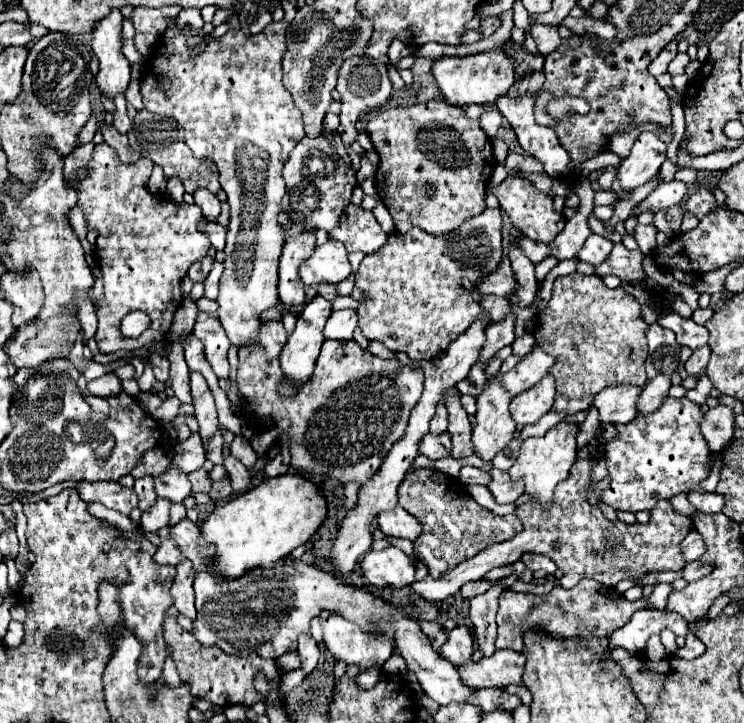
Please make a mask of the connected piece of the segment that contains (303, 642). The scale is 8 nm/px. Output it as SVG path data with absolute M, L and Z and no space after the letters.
M302 633L302 637L298 637L298 653L306 673L312 673L318 663L318 643L312 639L310 633Z

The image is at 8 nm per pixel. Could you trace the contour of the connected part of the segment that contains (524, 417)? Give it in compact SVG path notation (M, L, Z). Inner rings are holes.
M546 375L526 393L520 393L510 403L510 415L518 425L536 423L542 415L552 409L554 403L554 377Z

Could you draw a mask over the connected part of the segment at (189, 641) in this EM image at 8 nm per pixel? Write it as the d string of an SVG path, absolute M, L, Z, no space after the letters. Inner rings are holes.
M170 615L164 621L164 639L166 643L172 647L172 657L176 663L176 669L182 677L184 683L190 685L192 695L196 699L206 699L218 707L224 705L254 705L260 701L260 693L254 689L254 677L260 669L264 669L264 673L276 681L278 673L274 667L272 659L262 659L258 655L250 655L250 657L238 657L238 655L226 655L220 649L214 647L202 647L190 631L182 629L176 621L174 615Z

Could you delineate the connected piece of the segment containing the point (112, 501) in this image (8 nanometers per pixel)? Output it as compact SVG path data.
M84 481L78 485L78 493L86 503L102 503L108 509L116 509L124 515L130 515L130 511L138 506L138 499L133 488L122 486L115 481L98 481L90 483Z

